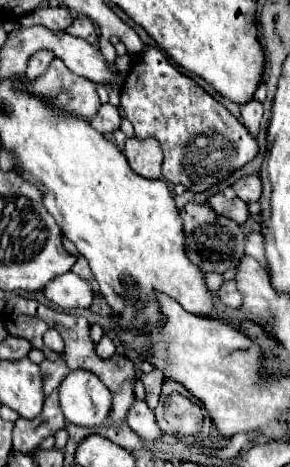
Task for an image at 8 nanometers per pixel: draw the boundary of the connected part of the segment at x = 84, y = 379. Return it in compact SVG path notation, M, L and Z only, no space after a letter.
M70 371L60 385L60 407L74 425L102 427L110 415L112 397L94 373Z

